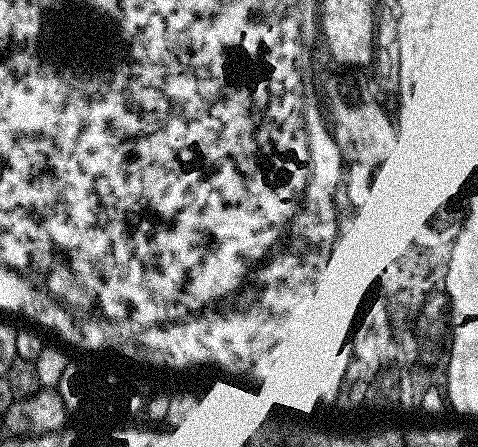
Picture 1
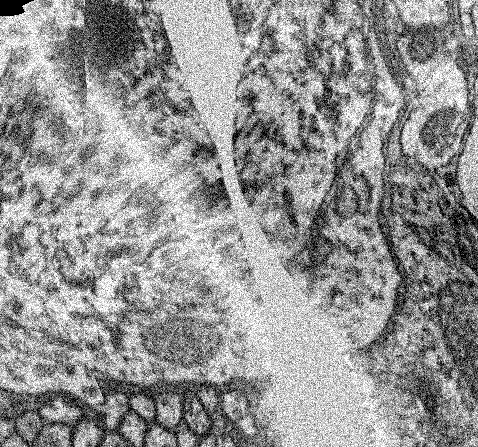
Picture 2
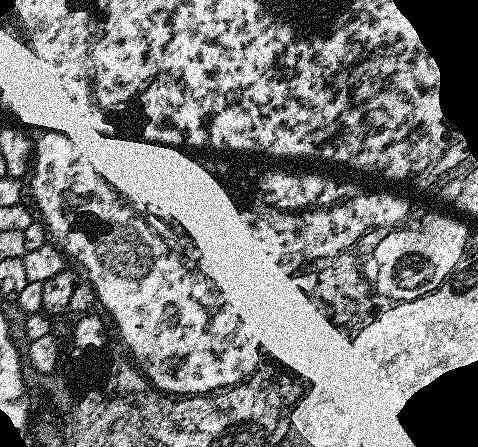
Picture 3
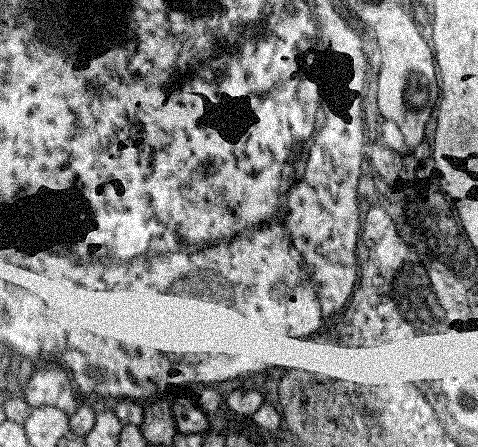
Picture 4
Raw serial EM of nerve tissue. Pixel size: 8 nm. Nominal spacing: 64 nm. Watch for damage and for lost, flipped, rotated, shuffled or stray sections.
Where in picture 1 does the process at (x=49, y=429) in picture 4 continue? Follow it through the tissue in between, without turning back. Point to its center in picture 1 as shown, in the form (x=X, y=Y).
(x=0, y=341)

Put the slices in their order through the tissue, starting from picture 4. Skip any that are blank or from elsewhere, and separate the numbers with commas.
4, 3, 2, 1

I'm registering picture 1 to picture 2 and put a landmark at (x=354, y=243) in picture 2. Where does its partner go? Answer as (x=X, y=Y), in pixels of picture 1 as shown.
(x=298, y=282)

